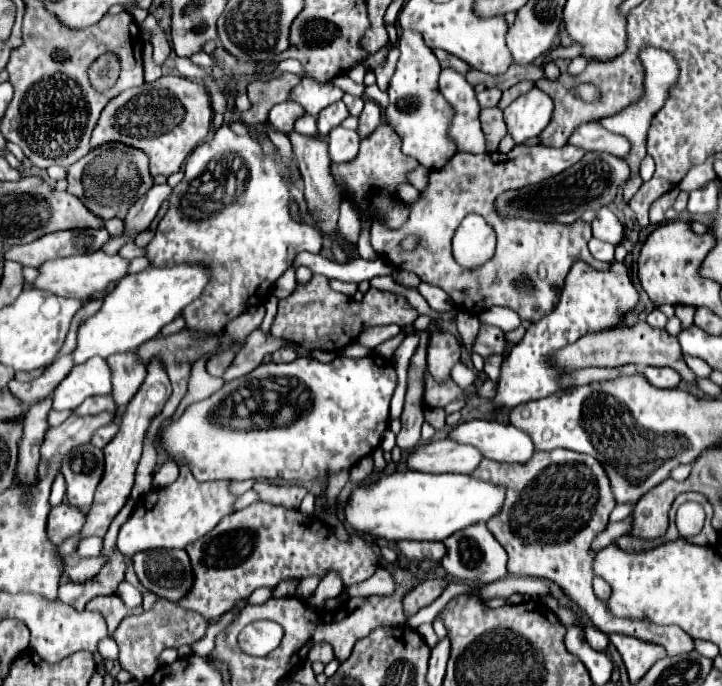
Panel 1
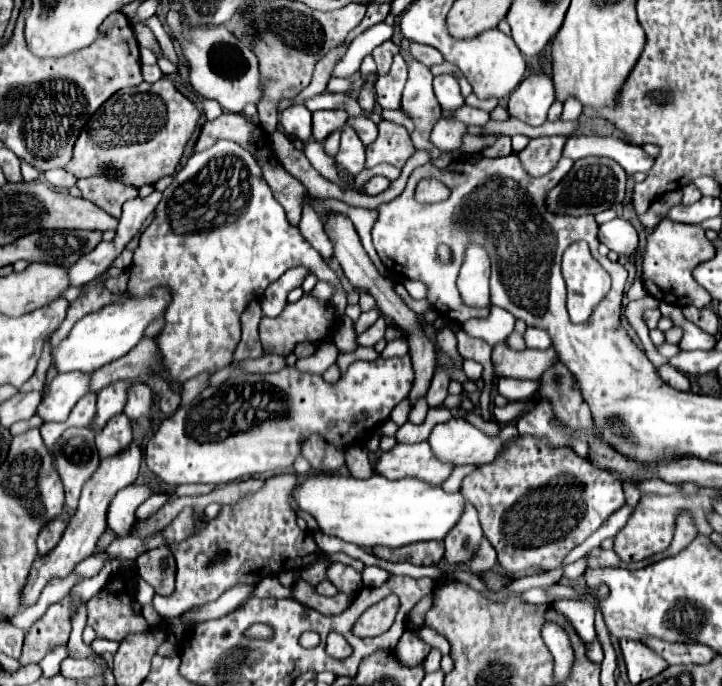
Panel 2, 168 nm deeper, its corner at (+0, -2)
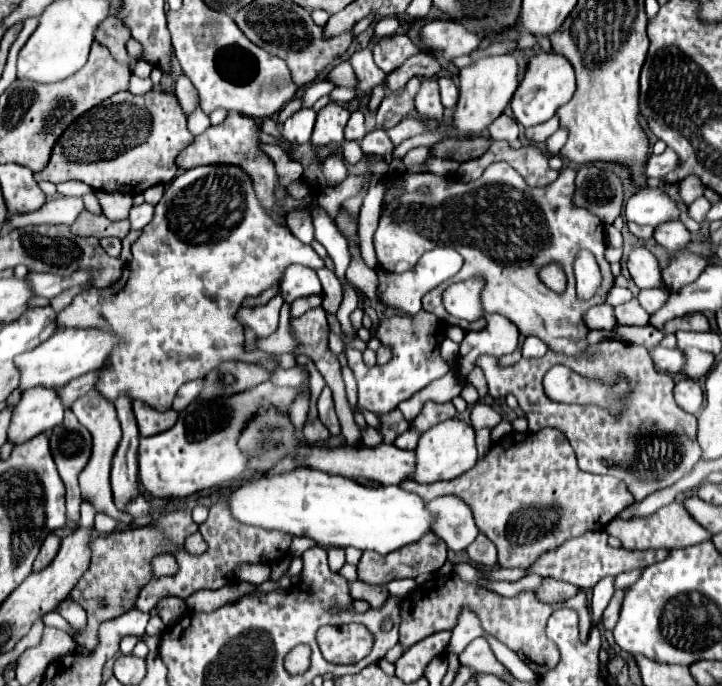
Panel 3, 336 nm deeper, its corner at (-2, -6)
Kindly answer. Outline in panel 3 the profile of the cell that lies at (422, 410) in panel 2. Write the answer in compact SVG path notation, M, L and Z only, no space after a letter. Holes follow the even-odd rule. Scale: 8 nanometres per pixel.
M446 338L440 343L440 355L443 359L453 359L458 355L459 344Z

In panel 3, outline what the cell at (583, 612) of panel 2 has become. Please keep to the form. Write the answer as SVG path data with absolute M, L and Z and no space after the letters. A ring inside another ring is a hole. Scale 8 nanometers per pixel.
M612 576L600 580L600 582L592 588L592 602L590 602L592 626L596 626L596 624L600 622L602 612L604 612L604 608L608 606L612 594L614 594L614 578L612 578Z

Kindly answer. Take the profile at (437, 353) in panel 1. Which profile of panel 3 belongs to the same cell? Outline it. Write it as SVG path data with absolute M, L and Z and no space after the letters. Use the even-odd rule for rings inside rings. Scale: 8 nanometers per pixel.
M426 402L422 412L412 420L412 426L420 432L444 422L444 420L450 420L456 416L456 408L452 406L452 402L444 402L444 404L434 404L434 402Z

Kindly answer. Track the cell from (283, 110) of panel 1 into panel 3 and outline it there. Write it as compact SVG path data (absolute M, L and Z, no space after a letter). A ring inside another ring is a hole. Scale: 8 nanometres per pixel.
M302 108L296 114L292 114L284 126L282 126L282 136L290 142L290 144L306 144L310 142L312 136L312 128L314 128L314 120L316 120L316 112L314 108Z

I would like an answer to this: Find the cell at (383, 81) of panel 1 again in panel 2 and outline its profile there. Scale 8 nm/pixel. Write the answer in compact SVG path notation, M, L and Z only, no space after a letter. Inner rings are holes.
M396 54L394 64L390 68L390 74L380 76L378 82L376 82L376 102L378 102L378 106L398 110L406 80L408 80L406 60L400 54Z

